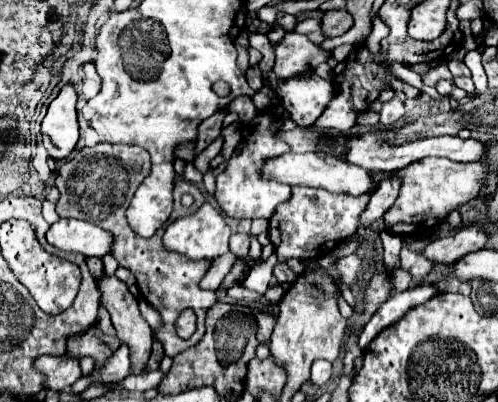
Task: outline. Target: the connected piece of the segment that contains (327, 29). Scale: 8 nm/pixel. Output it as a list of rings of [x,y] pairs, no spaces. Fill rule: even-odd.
[[[330,10],[322,16],[322,30],[326,36],[342,36],[354,26],[354,18],[348,10]]]

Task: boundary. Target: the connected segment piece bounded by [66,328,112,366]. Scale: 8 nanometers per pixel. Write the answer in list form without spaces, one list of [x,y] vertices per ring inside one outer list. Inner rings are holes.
[[[90,328],[88,336],[74,336],[74,338],[68,340],[68,352],[66,354],[76,356],[76,358],[90,354],[90,356],[96,358],[96,366],[100,366],[112,356],[112,350],[108,346],[104,346],[100,340],[96,340],[94,328]]]

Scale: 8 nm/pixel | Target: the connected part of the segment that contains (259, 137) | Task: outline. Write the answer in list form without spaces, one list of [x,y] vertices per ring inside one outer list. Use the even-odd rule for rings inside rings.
[[[264,126],[264,132],[244,132],[244,142],[240,146],[240,152],[230,158],[222,174],[218,176],[218,192],[216,202],[218,206],[232,218],[270,218],[278,204],[286,202],[290,198],[292,188],[288,184],[266,180],[262,178],[262,160],[282,156],[290,152],[290,146],[276,138],[276,128]]]

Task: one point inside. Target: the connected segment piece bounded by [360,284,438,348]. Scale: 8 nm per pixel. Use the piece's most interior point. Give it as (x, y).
(398, 304)

